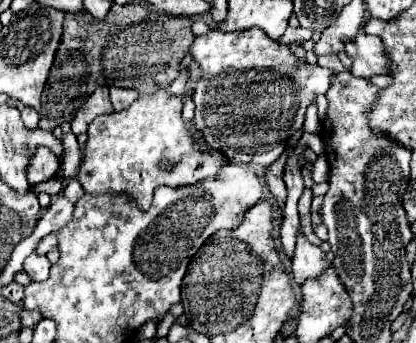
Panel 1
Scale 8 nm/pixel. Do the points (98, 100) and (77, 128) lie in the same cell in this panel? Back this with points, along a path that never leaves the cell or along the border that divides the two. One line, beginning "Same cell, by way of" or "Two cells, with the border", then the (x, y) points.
Same cell, by way of (80, 122)

